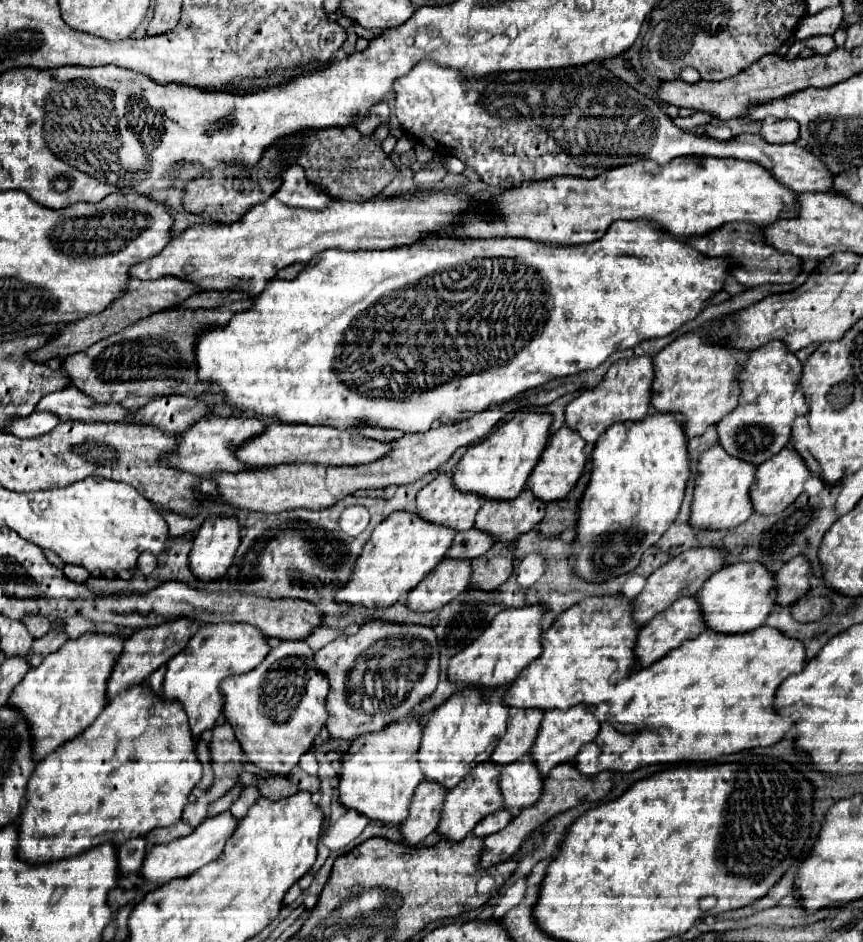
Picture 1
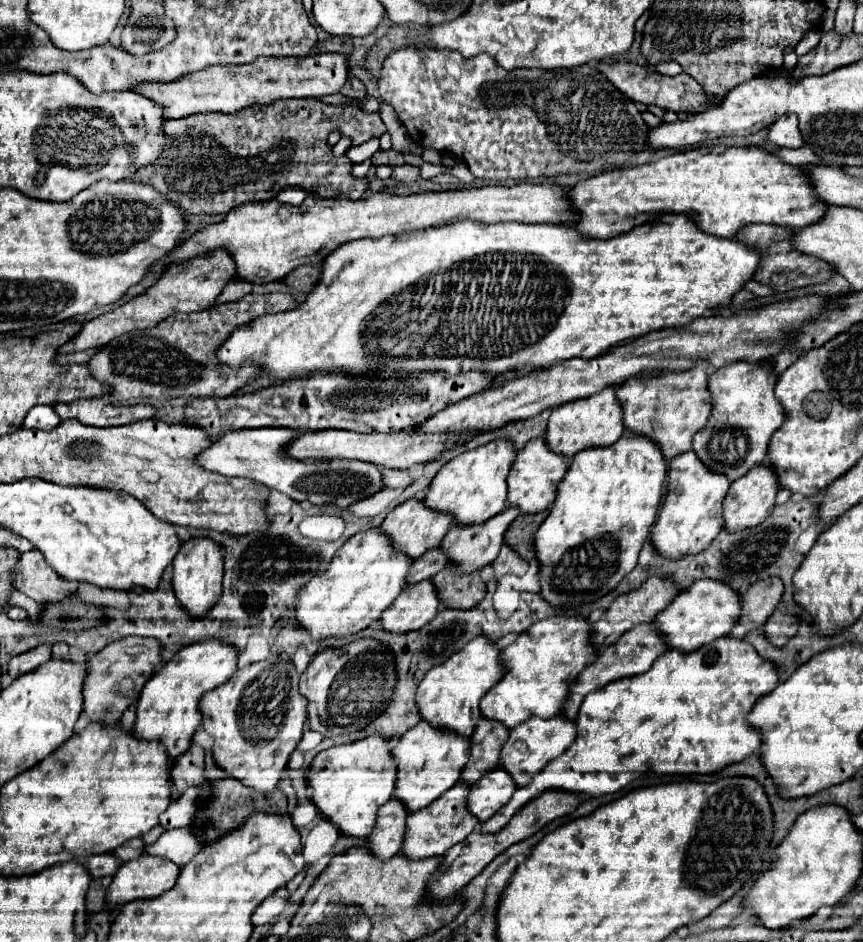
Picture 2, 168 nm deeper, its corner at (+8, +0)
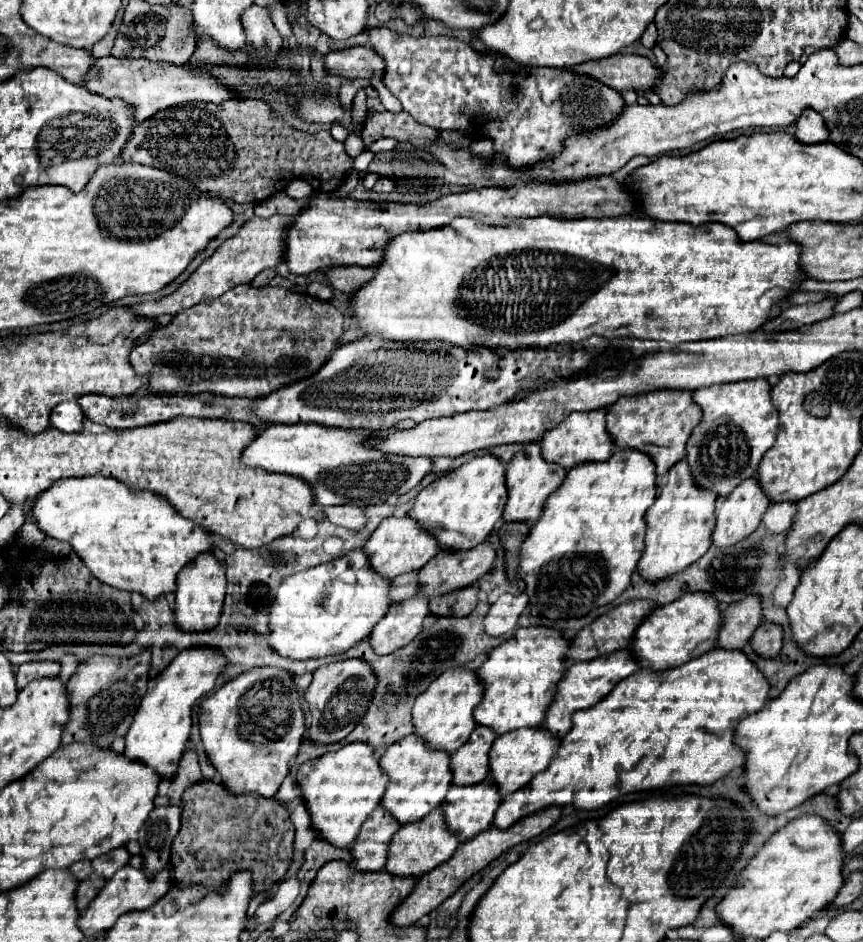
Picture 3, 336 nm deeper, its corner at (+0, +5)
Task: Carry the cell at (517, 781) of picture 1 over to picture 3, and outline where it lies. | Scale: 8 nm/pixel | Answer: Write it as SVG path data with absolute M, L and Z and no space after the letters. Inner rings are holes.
M486 778L484 782L478 782L476 786L452 786L452 790L444 798L444 818L452 830L460 834L460 840L468 840L476 836L482 830L488 830L492 826L494 814L500 806L500 788Z

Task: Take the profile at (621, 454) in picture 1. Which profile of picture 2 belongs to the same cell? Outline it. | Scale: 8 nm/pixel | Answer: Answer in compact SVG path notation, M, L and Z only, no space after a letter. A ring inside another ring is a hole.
M624 433L612 447L594 447L572 457L554 505L532 541L540 565L540 595L556 607L568 609L592 603L614 591L636 563L654 525L668 463L644 437Z

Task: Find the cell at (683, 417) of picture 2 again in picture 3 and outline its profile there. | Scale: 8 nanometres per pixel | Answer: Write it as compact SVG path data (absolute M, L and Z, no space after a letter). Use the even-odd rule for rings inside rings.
M654 390L646 394L622 396L608 406L608 430L614 442L622 448L636 448L652 456L656 474L664 476L670 466L680 462L686 454L686 442L700 422L700 406L692 402L688 390Z

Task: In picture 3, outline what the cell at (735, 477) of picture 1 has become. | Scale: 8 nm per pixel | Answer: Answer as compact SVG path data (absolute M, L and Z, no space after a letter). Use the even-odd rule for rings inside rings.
M680 460L672 466L666 486L662 486L660 496L646 514L646 548L638 562L638 572L646 580L656 582L660 578L682 572L686 566L708 552L708 548L712 546L712 530L716 528L716 498L718 494L710 494L710 490L700 490L700 486L694 484L686 460Z

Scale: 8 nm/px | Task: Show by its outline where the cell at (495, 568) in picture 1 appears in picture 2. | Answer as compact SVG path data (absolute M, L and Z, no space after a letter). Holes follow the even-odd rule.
M454 565L444 567L432 577L432 583L438 591L438 599L448 609L474 609L486 595L486 585L480 579L480 573L458 575Z

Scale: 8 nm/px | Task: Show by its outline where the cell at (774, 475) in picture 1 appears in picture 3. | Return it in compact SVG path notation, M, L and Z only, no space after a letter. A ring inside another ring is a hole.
M756 478L740 482L732 494L716 500L716 530L712 540L716 546L734 546L748 534L752 534L762 514L770 508L770 498L760 494Z

